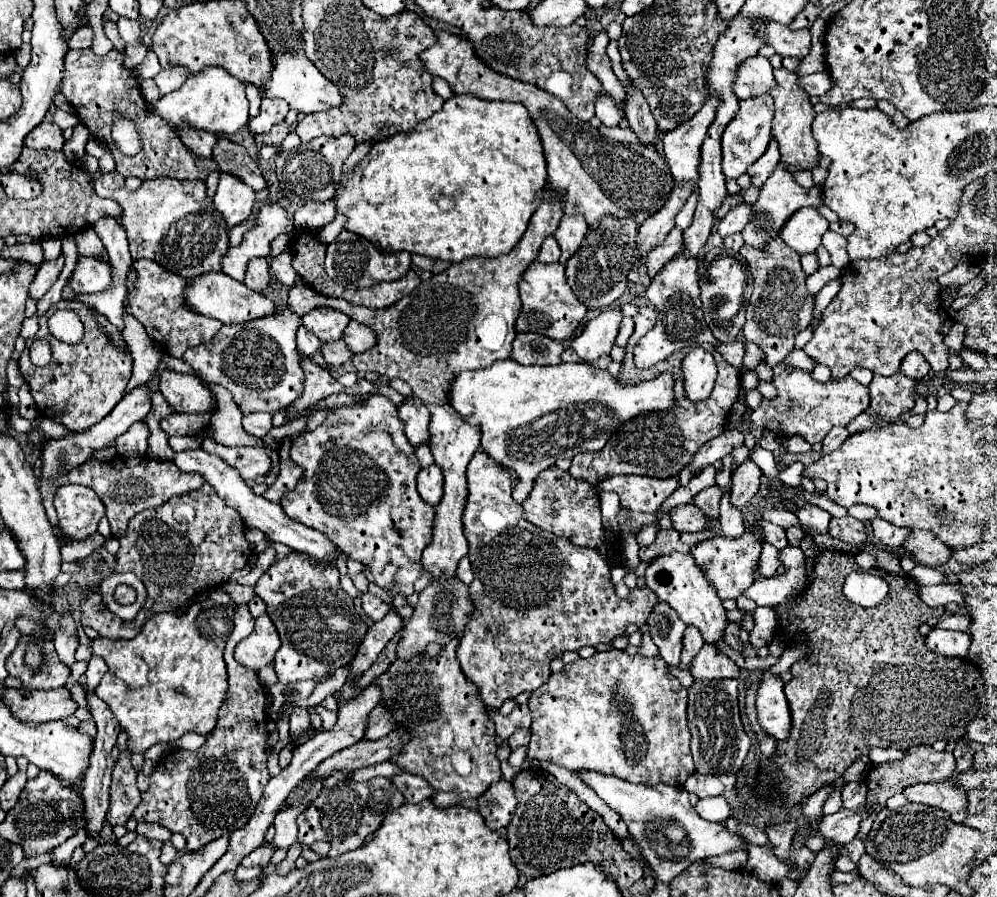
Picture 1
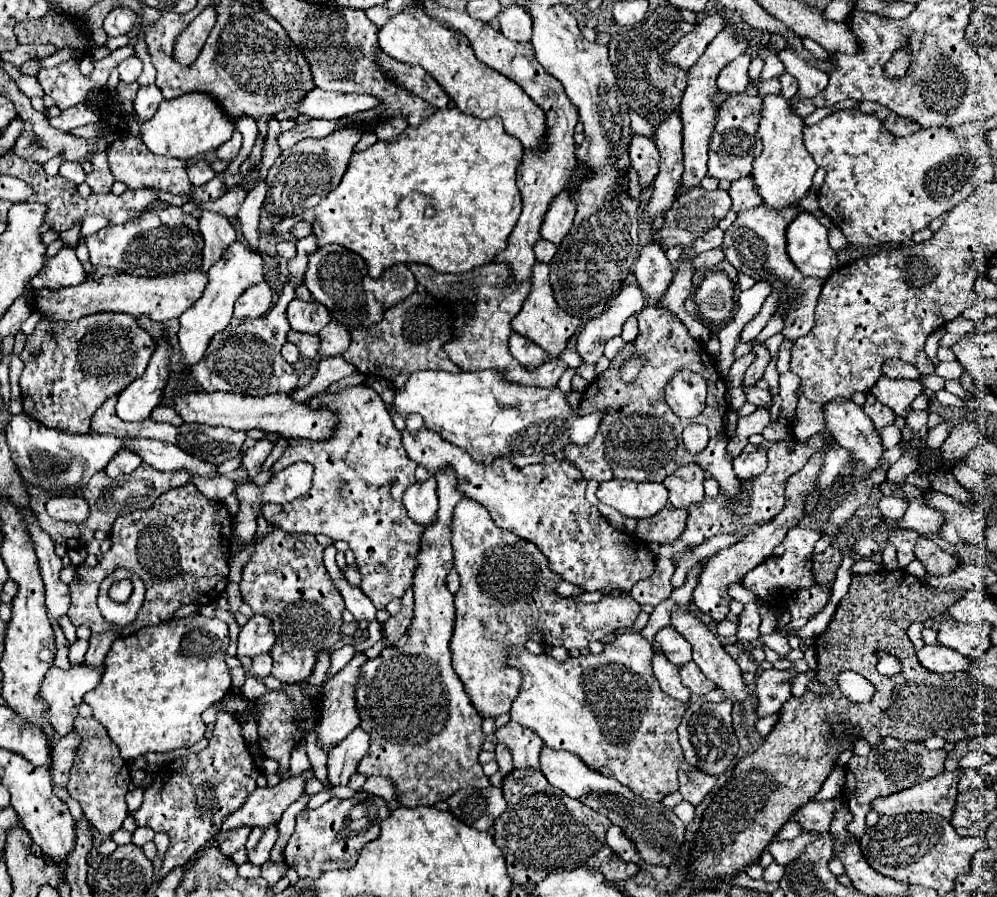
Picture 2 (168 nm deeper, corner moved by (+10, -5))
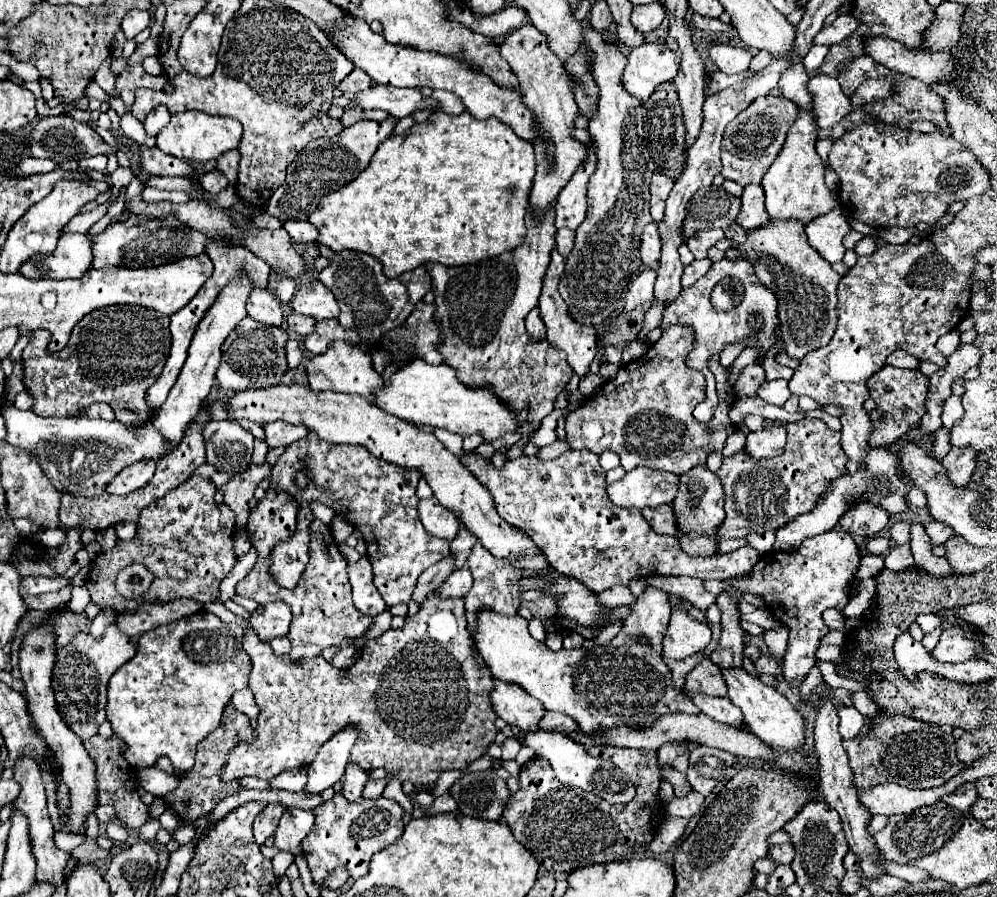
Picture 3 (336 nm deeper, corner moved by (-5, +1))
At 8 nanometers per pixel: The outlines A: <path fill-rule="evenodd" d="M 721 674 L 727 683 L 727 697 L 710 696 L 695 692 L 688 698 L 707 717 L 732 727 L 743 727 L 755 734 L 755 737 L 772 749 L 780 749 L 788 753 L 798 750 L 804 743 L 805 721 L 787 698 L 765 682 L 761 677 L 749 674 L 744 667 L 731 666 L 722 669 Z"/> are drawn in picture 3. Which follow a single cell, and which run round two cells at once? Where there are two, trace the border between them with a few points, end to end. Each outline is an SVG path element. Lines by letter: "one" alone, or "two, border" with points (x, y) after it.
A: two, border (727, 697), (740, 709), (743, 726)

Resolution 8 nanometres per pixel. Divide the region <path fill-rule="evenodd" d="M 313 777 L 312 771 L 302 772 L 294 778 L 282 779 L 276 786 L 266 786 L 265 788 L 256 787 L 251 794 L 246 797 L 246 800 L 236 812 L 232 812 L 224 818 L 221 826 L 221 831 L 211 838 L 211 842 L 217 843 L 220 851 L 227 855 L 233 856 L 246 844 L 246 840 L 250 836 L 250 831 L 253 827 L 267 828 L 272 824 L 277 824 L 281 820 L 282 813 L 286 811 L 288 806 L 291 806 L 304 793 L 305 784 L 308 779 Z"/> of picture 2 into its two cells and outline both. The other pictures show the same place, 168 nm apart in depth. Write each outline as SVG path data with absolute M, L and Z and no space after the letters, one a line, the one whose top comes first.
M312 771L294 778L282 779L276 786L256 787L236 812L224 818L220 832L238 827L267 828L281 820L286 811L304 793L305 784L313 777Z
M238 827L228 832L219 832L211 838L211 842L217 843L223 854L232 857L235 852L238 852L238 850L244 847L252 828L253 827Z

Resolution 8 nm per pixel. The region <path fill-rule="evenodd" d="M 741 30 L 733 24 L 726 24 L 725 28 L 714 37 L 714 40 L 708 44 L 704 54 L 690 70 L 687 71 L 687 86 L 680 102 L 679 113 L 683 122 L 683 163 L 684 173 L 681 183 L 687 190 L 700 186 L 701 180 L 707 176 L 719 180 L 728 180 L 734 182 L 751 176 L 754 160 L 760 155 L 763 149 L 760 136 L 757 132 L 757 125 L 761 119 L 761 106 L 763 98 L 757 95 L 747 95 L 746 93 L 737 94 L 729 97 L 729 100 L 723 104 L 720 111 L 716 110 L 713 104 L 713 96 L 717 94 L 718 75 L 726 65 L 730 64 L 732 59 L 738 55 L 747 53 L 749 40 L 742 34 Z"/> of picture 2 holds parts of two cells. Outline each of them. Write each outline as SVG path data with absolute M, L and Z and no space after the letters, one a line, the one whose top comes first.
M726 24L708 44L698 62L687 71L687 86L679 107L680 119L683 122L684 173L681 183L687 190L700 186L701 180L707 175L708 145L719 114L713 104L713 96L718 91L717 79L721 70L730 64L732 59L748 52L750 41L742 33L735 25Z
M737 94L720 108L714 131L710 135L708 145L707 176L719 180L734 182L751 176L754 160L763 149L757 125L761 119L763 98L757 95Z

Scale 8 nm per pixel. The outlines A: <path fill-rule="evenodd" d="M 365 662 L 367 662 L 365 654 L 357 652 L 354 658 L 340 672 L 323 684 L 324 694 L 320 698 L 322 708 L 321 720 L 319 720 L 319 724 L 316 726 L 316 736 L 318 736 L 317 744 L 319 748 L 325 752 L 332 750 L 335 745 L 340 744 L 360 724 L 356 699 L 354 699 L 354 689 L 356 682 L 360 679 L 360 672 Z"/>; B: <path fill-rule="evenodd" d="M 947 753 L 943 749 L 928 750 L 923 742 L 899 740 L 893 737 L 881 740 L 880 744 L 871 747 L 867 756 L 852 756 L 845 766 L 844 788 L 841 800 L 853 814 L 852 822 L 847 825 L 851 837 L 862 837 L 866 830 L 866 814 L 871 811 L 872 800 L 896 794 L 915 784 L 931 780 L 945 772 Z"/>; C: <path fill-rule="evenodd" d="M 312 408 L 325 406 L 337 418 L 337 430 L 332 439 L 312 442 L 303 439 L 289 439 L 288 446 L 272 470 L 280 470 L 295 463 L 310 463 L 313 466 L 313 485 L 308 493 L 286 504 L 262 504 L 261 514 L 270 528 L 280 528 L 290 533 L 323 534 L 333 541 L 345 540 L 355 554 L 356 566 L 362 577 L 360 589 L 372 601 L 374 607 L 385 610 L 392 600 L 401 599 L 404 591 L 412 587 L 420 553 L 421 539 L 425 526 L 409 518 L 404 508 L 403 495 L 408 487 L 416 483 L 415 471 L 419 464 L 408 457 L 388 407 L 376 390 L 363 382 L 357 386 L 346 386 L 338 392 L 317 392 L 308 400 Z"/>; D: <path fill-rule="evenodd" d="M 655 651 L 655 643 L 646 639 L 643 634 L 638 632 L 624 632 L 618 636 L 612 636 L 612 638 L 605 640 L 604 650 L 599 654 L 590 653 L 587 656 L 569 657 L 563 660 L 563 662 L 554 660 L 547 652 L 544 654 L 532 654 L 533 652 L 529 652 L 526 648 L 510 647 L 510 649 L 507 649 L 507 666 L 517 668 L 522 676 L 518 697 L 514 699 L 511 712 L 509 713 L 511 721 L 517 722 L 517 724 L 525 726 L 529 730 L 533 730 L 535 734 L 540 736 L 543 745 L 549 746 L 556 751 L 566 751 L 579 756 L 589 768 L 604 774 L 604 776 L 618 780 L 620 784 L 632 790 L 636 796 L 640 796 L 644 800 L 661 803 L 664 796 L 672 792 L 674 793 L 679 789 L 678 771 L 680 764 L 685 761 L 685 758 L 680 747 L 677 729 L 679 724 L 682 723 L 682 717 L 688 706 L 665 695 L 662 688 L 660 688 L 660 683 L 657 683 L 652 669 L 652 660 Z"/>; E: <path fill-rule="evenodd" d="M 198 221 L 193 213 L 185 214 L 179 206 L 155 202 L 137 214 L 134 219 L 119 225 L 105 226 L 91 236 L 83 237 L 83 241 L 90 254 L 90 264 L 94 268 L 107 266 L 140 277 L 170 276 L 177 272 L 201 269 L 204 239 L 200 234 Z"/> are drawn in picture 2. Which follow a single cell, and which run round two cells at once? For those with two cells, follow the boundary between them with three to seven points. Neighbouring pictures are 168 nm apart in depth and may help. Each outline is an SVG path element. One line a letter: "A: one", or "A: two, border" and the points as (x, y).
A: one
B: one
C: one
D: one
E: one

